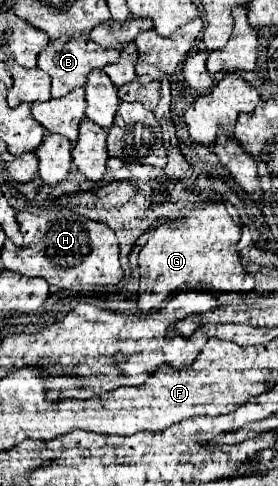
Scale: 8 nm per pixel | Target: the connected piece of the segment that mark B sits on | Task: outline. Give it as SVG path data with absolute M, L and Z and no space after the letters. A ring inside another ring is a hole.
M61 35L59 39L53 39L43 49L43 53L39 55L37 67L41 67L53 81L51 83L51 97L63 97L67 93L71 93L75 87L83 87L85 81L87 81L87 75L93 69L103 69L103 67L107 67L115 61L119 61L119 51L117 49L101 49L89 37Z

